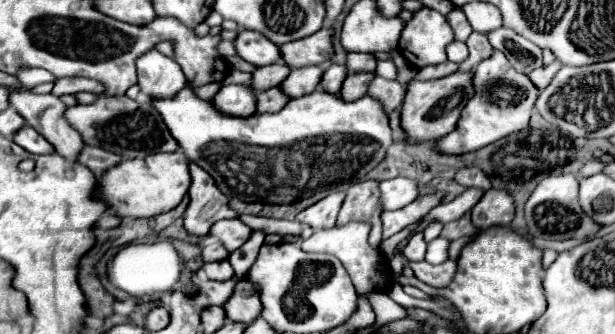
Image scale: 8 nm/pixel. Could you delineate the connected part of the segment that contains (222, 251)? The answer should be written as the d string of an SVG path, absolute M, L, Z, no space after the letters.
M212 242L212 244L206 244L202 248L202 258L204 262L220 262L224 258L228 258L230 252L220 244L220 242Z

